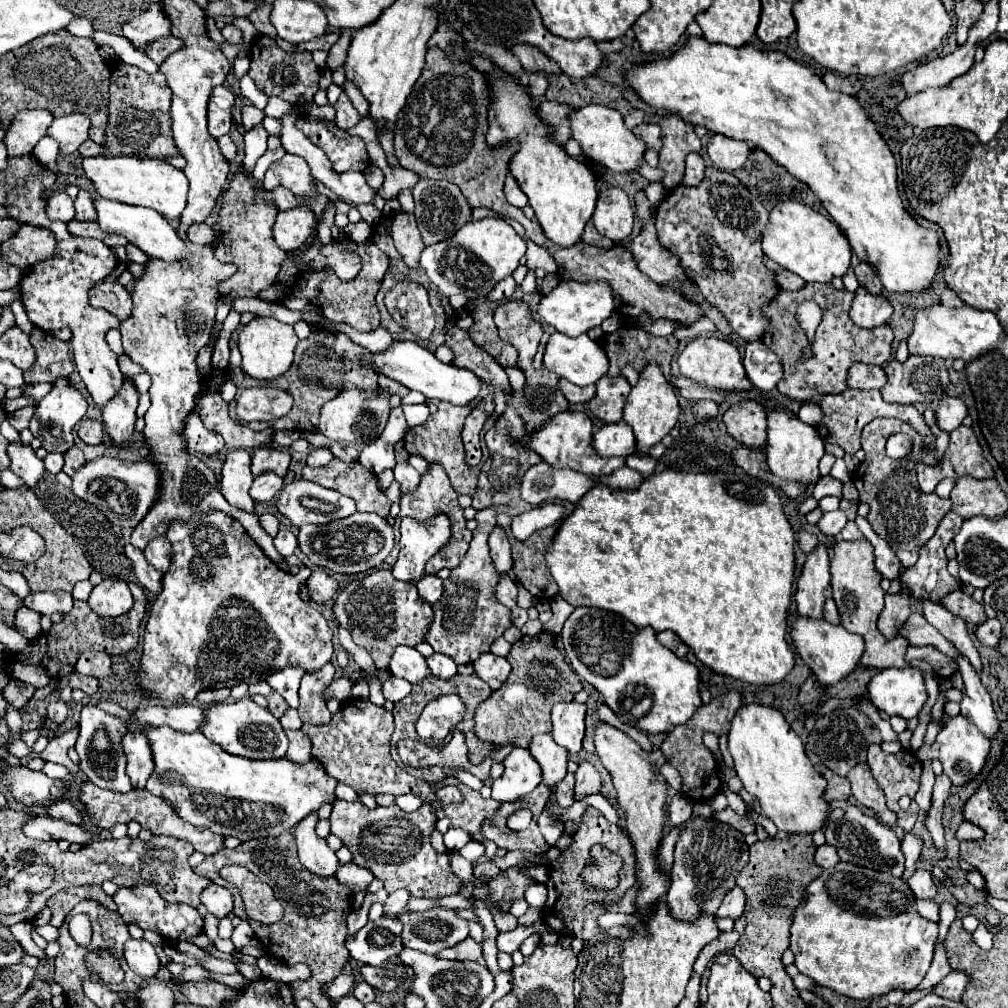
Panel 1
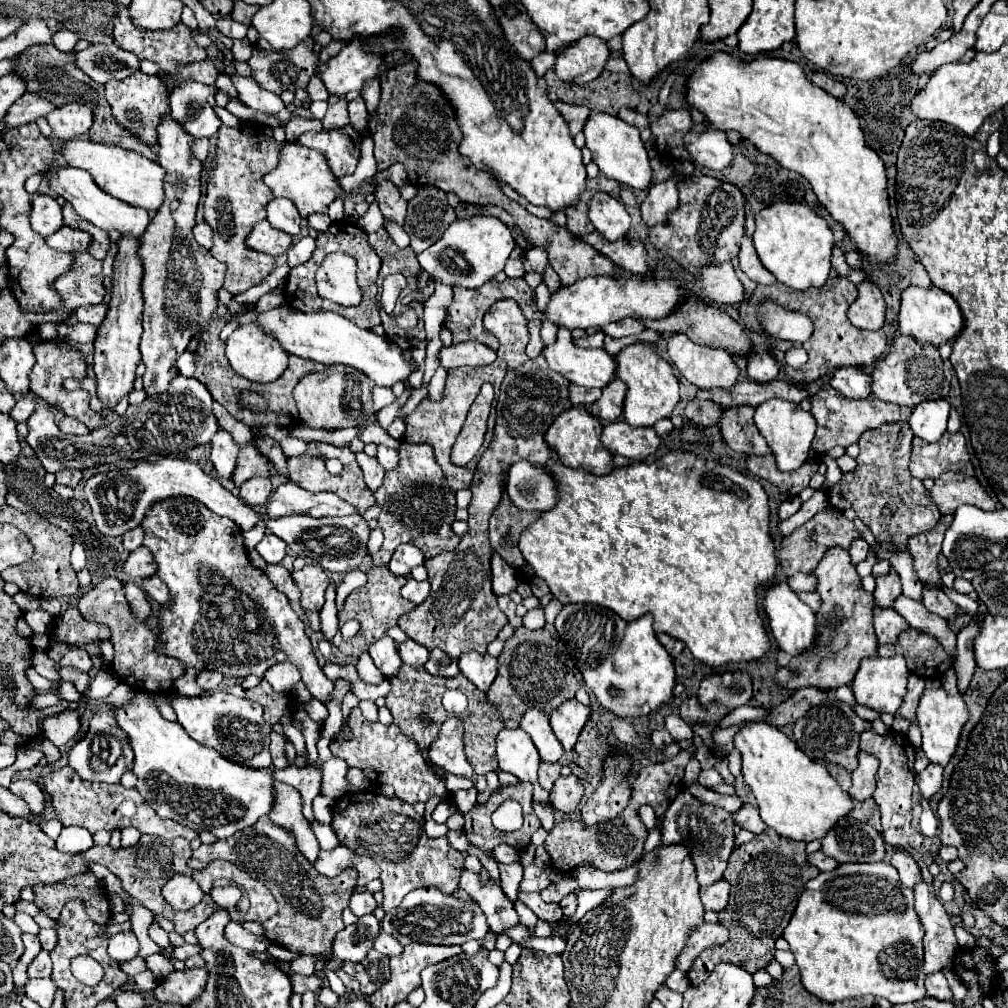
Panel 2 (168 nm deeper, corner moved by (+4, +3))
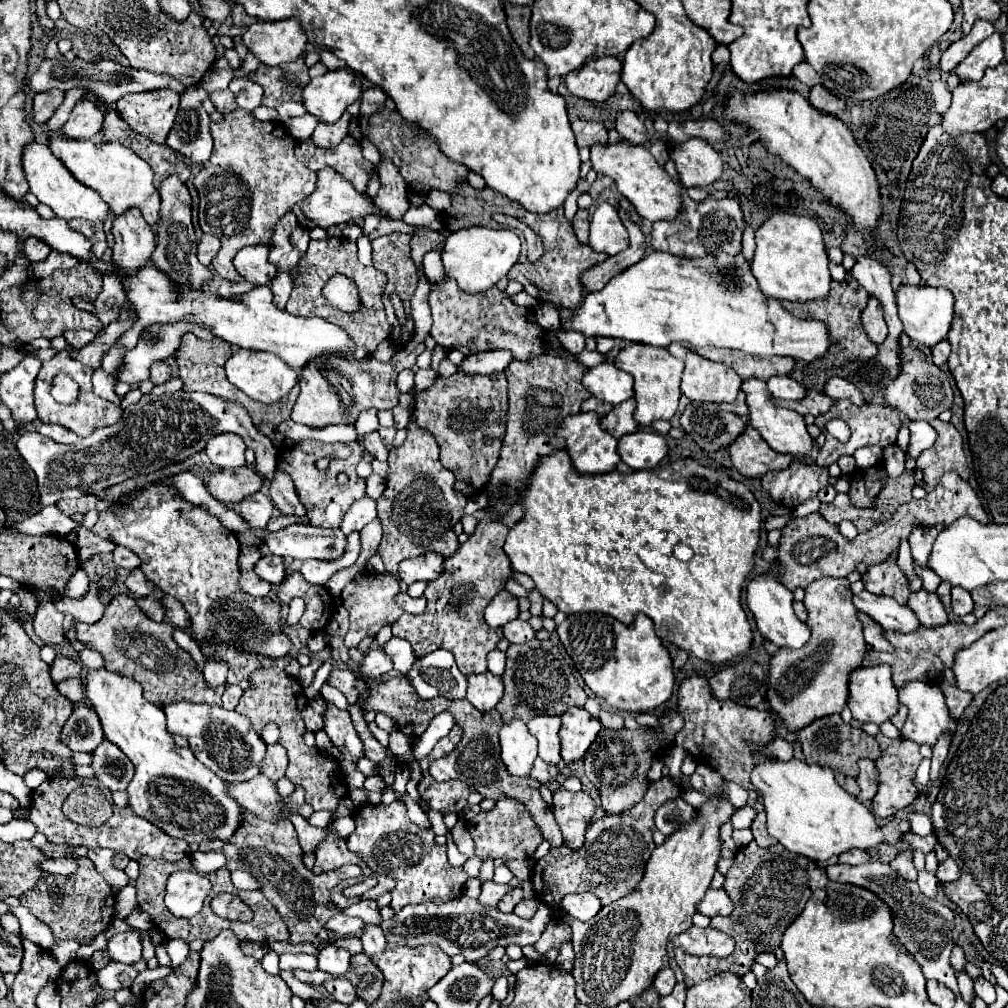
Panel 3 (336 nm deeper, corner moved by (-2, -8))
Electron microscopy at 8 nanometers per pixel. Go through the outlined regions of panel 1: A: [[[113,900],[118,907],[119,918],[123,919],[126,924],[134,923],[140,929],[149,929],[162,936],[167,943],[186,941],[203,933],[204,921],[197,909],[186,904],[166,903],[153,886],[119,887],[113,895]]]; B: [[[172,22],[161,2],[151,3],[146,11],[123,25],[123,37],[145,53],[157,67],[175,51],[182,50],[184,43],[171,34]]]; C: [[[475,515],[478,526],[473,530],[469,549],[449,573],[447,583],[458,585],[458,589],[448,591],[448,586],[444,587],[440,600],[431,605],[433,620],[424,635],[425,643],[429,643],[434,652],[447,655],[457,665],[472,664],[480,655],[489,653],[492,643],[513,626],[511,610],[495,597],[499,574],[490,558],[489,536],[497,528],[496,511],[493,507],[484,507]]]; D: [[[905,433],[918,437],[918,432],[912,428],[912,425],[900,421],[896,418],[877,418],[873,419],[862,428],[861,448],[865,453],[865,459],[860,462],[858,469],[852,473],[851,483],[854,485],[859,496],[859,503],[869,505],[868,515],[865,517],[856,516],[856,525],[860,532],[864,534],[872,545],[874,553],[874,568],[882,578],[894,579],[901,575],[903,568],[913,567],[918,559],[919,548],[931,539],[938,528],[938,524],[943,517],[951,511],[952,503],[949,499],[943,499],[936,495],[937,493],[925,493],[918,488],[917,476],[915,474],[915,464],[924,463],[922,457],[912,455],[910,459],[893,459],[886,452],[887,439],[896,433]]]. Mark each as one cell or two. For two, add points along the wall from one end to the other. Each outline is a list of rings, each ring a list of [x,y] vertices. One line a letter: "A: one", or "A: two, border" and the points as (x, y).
A: one
B: two, border (171, 34), (153, 39), (144, 48), (145, 52)
C: one
D: two, border (866, 518), (871, 528), (887, 543), (902, 568)

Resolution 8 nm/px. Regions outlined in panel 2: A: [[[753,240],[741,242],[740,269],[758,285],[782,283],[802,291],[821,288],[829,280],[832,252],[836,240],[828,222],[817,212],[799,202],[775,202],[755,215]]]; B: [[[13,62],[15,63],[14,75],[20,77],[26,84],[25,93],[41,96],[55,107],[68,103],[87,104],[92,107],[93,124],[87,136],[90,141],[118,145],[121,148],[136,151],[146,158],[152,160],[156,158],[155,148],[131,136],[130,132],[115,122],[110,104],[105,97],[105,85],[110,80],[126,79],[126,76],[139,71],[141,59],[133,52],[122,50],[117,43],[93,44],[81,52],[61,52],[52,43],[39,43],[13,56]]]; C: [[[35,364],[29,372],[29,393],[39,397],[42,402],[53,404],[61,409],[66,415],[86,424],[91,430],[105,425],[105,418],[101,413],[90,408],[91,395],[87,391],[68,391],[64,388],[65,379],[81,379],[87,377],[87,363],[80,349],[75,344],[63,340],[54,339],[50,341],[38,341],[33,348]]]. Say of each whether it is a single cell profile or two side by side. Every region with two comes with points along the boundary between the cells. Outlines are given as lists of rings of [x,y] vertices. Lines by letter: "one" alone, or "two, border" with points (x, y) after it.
A: two, border (752, 240), (759, 261), (776, 278), (777, 282)
B: two, border (77, 52), (76, 64), (92, 79), (104, 85)
C: one

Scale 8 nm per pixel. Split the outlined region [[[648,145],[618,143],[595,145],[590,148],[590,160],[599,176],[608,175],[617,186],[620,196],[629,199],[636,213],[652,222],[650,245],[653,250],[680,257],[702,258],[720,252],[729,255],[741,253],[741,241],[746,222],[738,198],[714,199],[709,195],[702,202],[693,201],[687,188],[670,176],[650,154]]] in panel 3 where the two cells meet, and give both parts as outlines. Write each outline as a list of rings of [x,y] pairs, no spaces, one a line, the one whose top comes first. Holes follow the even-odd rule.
[[[621,140],[618,143],[595,145],[590,148],[590,160],[594,171],[599,176],[608,175],[617,186],[620,196],[629,199],[636,213],[649,222],[674,221],[683,210],[681,184],[670,176],[650,154],[648,145],[628,144]]]
[[[681,188],[683,210],[674,221],[655,221],[652,223],[650,245],[653,250],[671,253],[680,257],[702,258],[716,256],[720,252],[729,255],[741,253],[741,241],[746,222],[738,198],[714,199],[709,195],[702,202],[693,201],[687,188]]]

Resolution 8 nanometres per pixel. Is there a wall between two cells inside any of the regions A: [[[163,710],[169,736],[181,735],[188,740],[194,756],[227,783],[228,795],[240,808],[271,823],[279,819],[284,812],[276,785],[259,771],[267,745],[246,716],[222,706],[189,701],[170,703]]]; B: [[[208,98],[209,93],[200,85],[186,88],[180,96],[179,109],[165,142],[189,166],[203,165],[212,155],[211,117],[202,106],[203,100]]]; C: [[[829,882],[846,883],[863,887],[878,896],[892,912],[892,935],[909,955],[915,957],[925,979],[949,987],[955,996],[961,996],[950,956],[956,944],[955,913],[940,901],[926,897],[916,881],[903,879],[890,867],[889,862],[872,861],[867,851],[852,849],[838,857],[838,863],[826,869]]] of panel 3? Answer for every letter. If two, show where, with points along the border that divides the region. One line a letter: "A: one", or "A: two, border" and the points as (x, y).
A: two, border (259, 774), (255, 774), (251, 778), (240, 782), (227, 783)
B: one
C: two, border (870, 860), (857, 865), (838, 863)

